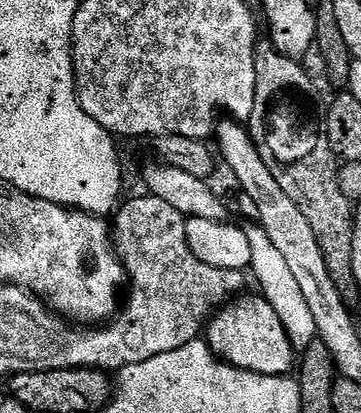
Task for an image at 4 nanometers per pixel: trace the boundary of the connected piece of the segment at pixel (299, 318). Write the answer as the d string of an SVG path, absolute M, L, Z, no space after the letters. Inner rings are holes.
M249 223L244 228L244 233L246 238L250 238L250 272L256 275L256 280L260 283L259 295L263 296L266 302L270 302L270 306L274 306L274 314L278 314L278 322L282 322L294 346L313 344L318 339L314 314L310 311L310 302L306 302L302 289L298 287L298 278L294 278L286 258L282 258L282 250L278 250L278 246L270 242L270 234L266 234L266 230L261 228L259 223Z

